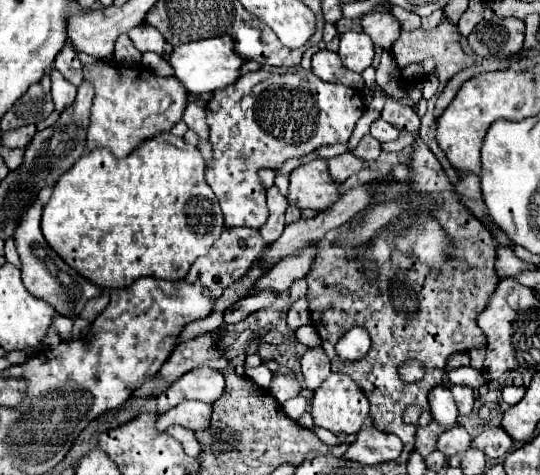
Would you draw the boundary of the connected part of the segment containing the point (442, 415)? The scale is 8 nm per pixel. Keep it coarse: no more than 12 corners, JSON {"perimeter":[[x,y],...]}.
{"perimeter":[[447,386],[429,392],[433,420],[451,426],[459,416]]}

